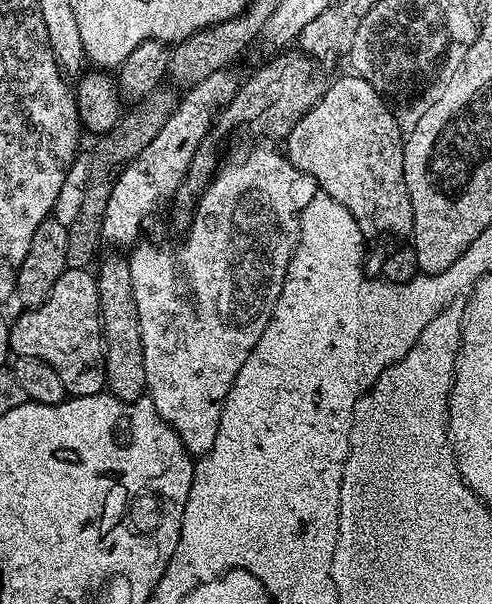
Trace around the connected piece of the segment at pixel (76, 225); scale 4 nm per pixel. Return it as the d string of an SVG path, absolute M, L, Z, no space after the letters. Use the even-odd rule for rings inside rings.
M158 87L152 89L145 97L136 102L133 110L126 112L121 120L117 122L117 128L110 133L104 134L101 141L93 149L93 158L89 161L89 174L85 177L85 190L81 193L81 217L68 222L69 238L67 239L67 269L89 269L98 260L97 248L103 245L101 232L103 231L103 215L107 211L107 199L111 199L111 190L119 175L159 135L163 123L171 119L171 115L177 109L179 93L176 88ZM94 260L94 261L93 261ZM93 261L93 262L92 262Z

